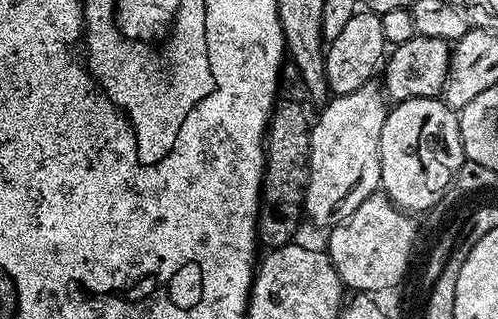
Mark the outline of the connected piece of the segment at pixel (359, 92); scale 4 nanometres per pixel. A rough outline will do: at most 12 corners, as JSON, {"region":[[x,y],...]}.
{"region":[[333,95],[309,128],[303,215],[349,219],[381,185],[387,96]]}

